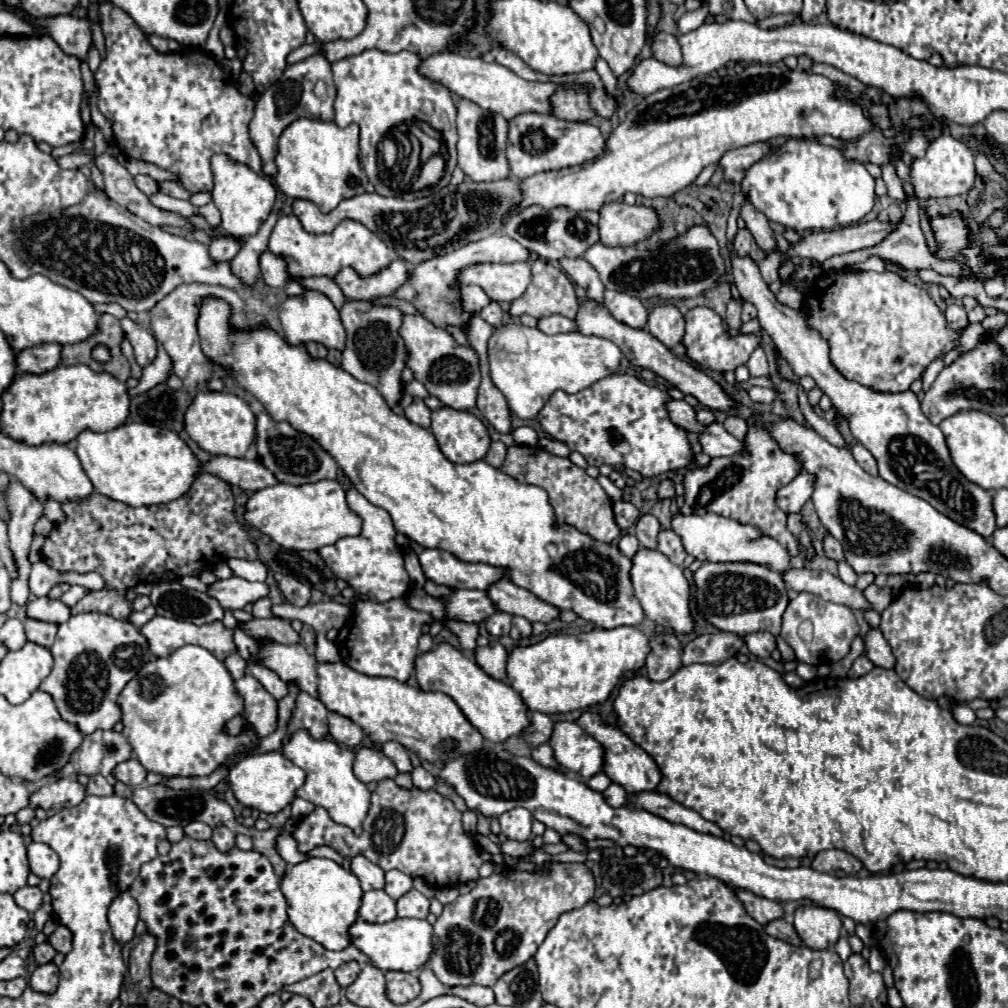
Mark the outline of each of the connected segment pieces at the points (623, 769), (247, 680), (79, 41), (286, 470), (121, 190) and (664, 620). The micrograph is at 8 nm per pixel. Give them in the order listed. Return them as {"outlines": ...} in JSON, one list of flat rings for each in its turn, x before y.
{"outlines":[[[584,711,576,723,580,727,584,727,586,733,590,733,602,747,604,747,604,773,618,785,622,785,628,793,640,793,640,791,656,791,658,783,660,783,660,771,656,767,656,763,652,761,652,757,640,749,634,741,630,741,628,735,624,735,616,725,608,725,600,713,592,713,592,711]],[[250,673,238,679,234,687,244,701,244,711,224,725,224,733,240,735,246,727,252,727,256,731,256,737,266,737,268,733,272,733,278,719,276,699]],[[58,15,52,19,38,19,38,31,50,35,66,53,86,59,86,51,92,46,88,19,72,15]],[[266,411,256,415,256,449,258,459,264,467,268,467,278,481,292,483,292,485,304,485,304,483,316,483,322,479,336,479,338,465,336,461,308,435,296,431,286,421,274,421]],[[102,153,96,157,96,167,102,171,104,183,106,183,106,195,126,207,130,213,138,215,140,219,148,221,150,225,172,225,180,227,186,233,192,231,188,221,176,213,160,211,150,203,150,199,136,187,134,177,128,173,126,167,122,167,112,155]],[[642,547,632,557,630,579,632,579,634,595,640,601,648,619,652,619,654,623,666,629,672,629,674,633,690,633,694,629,694,621,688,615,688,581,682,573,682,567,668,561,664,553]]]}

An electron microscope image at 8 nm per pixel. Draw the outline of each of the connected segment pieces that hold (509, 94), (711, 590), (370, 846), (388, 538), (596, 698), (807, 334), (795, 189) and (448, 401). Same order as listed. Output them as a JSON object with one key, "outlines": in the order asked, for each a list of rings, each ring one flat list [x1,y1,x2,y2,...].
{"outlines":[[[436,53,432,57,428,57,420,71,442,83,444,87,448,87,456,97,466,97,474,103,478,103,482,109,500,113,506,119,512,119,520,113,552,113,552,101,550,97,560,89,560,87,568,87,568,89,576,89,578,83,540,83,540,81,526,81,522,77,518,77,516,73,512,73,508,67,498,65,498,63,486,63,480,57,462,57,458,53]],[[744,561,736,563,704,563,698,571,694,571,696,585,696,609,698,613,712,623,720,631,732,631,740,635,748,635,752,619,756,619,756,627,762,631,774,633,778,641,778,649,782,653,782,661,792,661,792,647,780,637,780,619,788,605,788,591,784,579,778,573,772,573,766,565,752,565]],[[382,779,370,797,368,817,364,819,360,835,354,835,354,831,344,825,336,825,326,809,316,807,298,823,292,837,302,853,318,845,328,845,346,857,364,855,384,871,400,869,410,877,422,877,428,885,438,889,480,879,480,851,474,839,466,835,460,817,462,813,454,803,434,789,402,789,394,779]],[[356,489,346,493,348,507,362,519,362,531,356,537,342,537,336,545,326,545,318,549,324,563,336,573,338,579,344,579,358,595,366,595,370,601,390,601,396,597,406,597,412,591,410,577,404,569,404,557,400,547,396,545,396,529,392,525,390,515,372,505,366,497,362,497]],[[636,627,592,629,578,635,548,635,534,645,514,647,506,661,506,675,508,685,512,685,530,711,556,715,588,709,606,701,622,681,620,677,644,667,648,653,648,637]],[[728,243,728,251,734,285,740,291,740,297,744,301,750,301,758,309,760,325,774,339,780,355,788,361,794,375,814,377,818,387,832,399,836,411,848,419,852,435,878,461,880,477,920,499,926,499,940,513,948,515,960,525,974,529,984,539,990,539,996,529,992,493,970,483,954,467,942,431,936,425,932,425,928,417,922,413,916,393,912,393,910,389,904,393,876,393,874,389,868,389,856,381,848,381,844,375,840,375,828,357,828,343,816,329,808,325,806,313,782,305,774,297,774,293,760,277,760,269,750,255,738,257,732,249,732,243]],[[786,139,766,157,756,161,750,169,746,169,742,179,742,193,746,201,754,205,756,211,764,213,768,221,780,223,794,231,814,229,814,231,830,231,836,227,846,227,858,223,870,209,874,207,874,177,866,171,860,161,846,159,844,153,836,147,822,145,816,139]],[[404,315,404,323,400,327,400,335,408,347,408,367,414,371,414,377,424,383,424,387,428,389,430,395,438,397,446,407,452,409,472,409,476,405,476,395,478,395,478,385,480,385,480,357,472,347,464,347,458,345,456,339,446,331,436,327,434,323,430,323,428,319,424,319,422,315]]]}

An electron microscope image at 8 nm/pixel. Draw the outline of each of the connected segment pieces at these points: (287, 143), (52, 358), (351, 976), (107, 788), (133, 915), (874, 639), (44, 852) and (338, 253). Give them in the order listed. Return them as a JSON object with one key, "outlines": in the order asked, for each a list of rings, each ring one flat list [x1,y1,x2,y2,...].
{"outlines":[[[298,119,294,121,292,125,288,125,280,139,278,139,278,155,276,155,276,167,278,167,278,173,274,177,278,189,286,195,286,197,292,197,292,199,308,199,312,203,318,205,318,209,322,213,328,213,332,211,342,199,348,199,348,197,354,197,358,193,362,193,368,185,368,177,364,175,364,169,358,161,358,125,352,123,344,129,340,129,336,123,332,121,318,121,318,119]],[[34,345,32,349,22,349,16,355,16,371,18,373,46,373,60,363,62,345]],[[348,961,348,963,340,965,340,967,334,971,336,981,340,983,340,987,348,987,348,985,358,977,360,969,362,969,362,965,360,965,358,961]],[[94,775,86,787,86,791,90,795,114,795,114,787,102,777,102,775]],[[128,891,120,893,112,901,112,905,108,909,108,921,112,927,114,939,118,943,124,945,134,937,134,927,138,923,138,903,134,901,134,897]],[[870,627,866,639,866,657,876,665,876,667,884,667,884,669,894,669,894,655,890,651,888,641,884,639,882,631,878,627]],[[30,843,28,845,28,861,30,871,40,879,50,879,58,871,58,855,46,843]],[[282,215,278,219,268,241,268,251,274,255,280,255,286,261,288,275,296,279,306,279,306,277,316,277,316,275,334,277,344,267,352,267,360,275,368,277,398,259,398,255,384,245,384,241,380,241,370,229,366,229,358,221,344,219,332,233,314,235,314,233,304,231,296,215]]]}

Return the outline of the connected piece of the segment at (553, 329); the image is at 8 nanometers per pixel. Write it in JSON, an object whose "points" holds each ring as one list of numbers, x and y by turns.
{"points":[[552,315,552,317,542,317,538,319,536,325,542,333,554,335,554,333,566,333,566,331,576,331,576,323,564,315]]}

